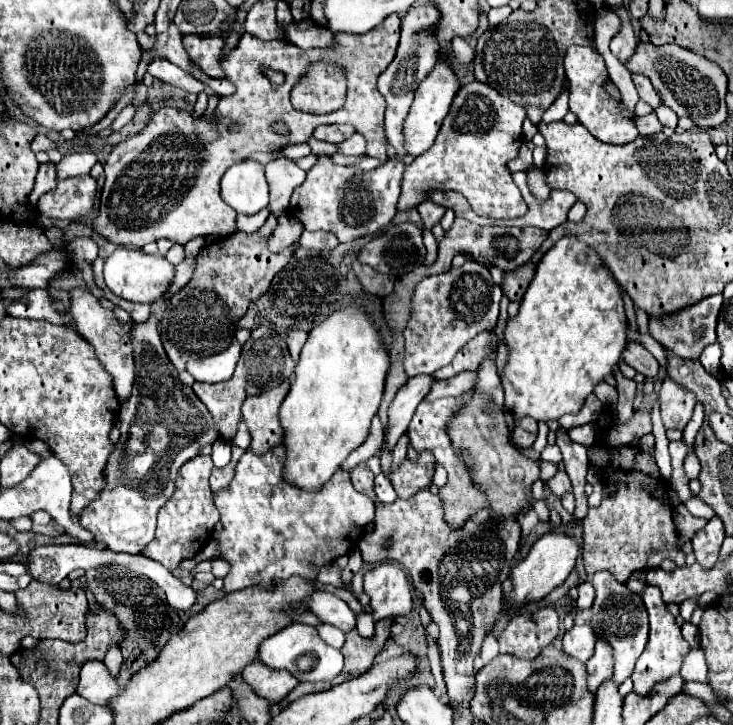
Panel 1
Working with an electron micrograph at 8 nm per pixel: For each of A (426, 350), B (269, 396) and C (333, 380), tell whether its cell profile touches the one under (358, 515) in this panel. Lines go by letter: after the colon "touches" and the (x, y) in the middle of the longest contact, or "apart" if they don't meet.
A: apart
B: touches (266, 451)
C: touches (299, 486)

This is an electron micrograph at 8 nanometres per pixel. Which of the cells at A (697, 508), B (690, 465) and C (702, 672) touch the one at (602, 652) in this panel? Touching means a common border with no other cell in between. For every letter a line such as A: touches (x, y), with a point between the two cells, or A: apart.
A: apart
B: apart
C: apart

